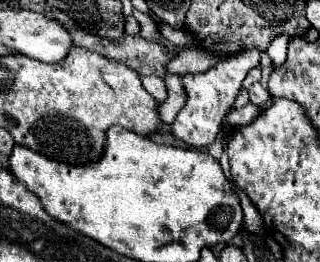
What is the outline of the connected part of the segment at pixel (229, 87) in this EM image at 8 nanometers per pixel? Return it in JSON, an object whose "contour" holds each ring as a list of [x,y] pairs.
{"contour":[[[250,48],[250,50],[242,50],[234,56],[228,56],[226,60],[222,60],[220,64],[216,64],[214,68],[210,68],[208,72],[200,72],[200,74],[184,74],[182,76],[182,84],[184,84],[184,92],[186,92],[186,104],[184,108],[178,112],[176,120],[172,122],[172,136],[180,142],[184,142],[190,148],[196,150],[206,150],[206,146],[210,146],[224,122],[224,116],[228,114],[228,110],[232,108],[240,88],[242,88],[242,80],[246,78],[246,74],[256,68],[260,64],[260,56],[262,52],[270,50],[258,50],[258,48]]]}

